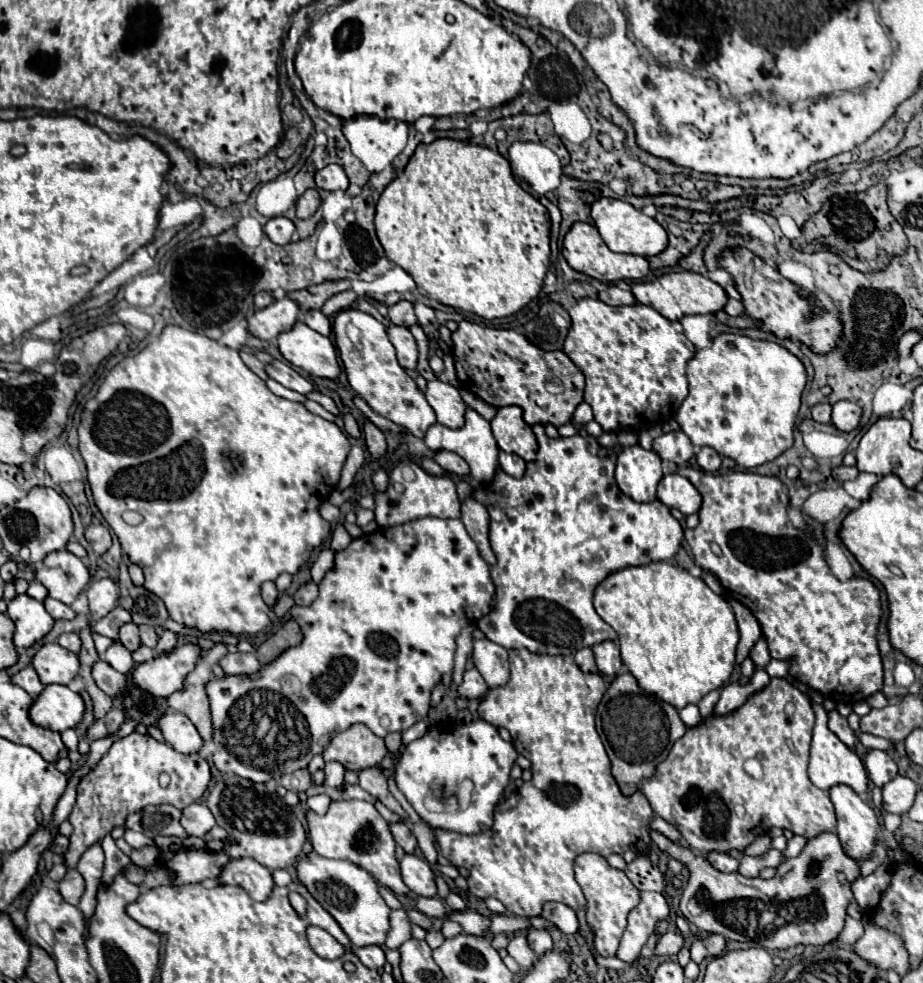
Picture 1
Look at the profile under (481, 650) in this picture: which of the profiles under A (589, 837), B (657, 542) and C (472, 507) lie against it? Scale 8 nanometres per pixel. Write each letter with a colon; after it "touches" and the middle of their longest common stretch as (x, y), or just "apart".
A: touches (508, 670)
B: touches (494, 641)
C: apart

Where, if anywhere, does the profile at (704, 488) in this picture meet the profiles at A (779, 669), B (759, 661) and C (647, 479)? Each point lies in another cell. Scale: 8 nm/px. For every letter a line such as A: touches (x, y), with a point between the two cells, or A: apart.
A: touches (785, 661)
B: touches (767, 646)
C: apart

